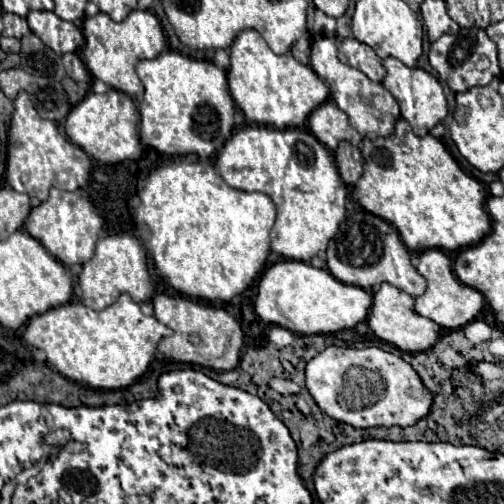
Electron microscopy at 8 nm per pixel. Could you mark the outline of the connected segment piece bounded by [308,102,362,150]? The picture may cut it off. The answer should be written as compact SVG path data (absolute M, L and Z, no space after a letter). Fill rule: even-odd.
M324 102L320 108L316 108L310 114L308 122L314 136L330 150L336 150L342 140L354 146L362 142L362 136L348 124L348 116L340 112L340 108L336 108L334 102Z

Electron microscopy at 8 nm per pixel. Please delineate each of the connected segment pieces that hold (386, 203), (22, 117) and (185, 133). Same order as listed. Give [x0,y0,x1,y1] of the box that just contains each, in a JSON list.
[[356,118,490,250],[6,92,90,202],[136,52,234,158]]

